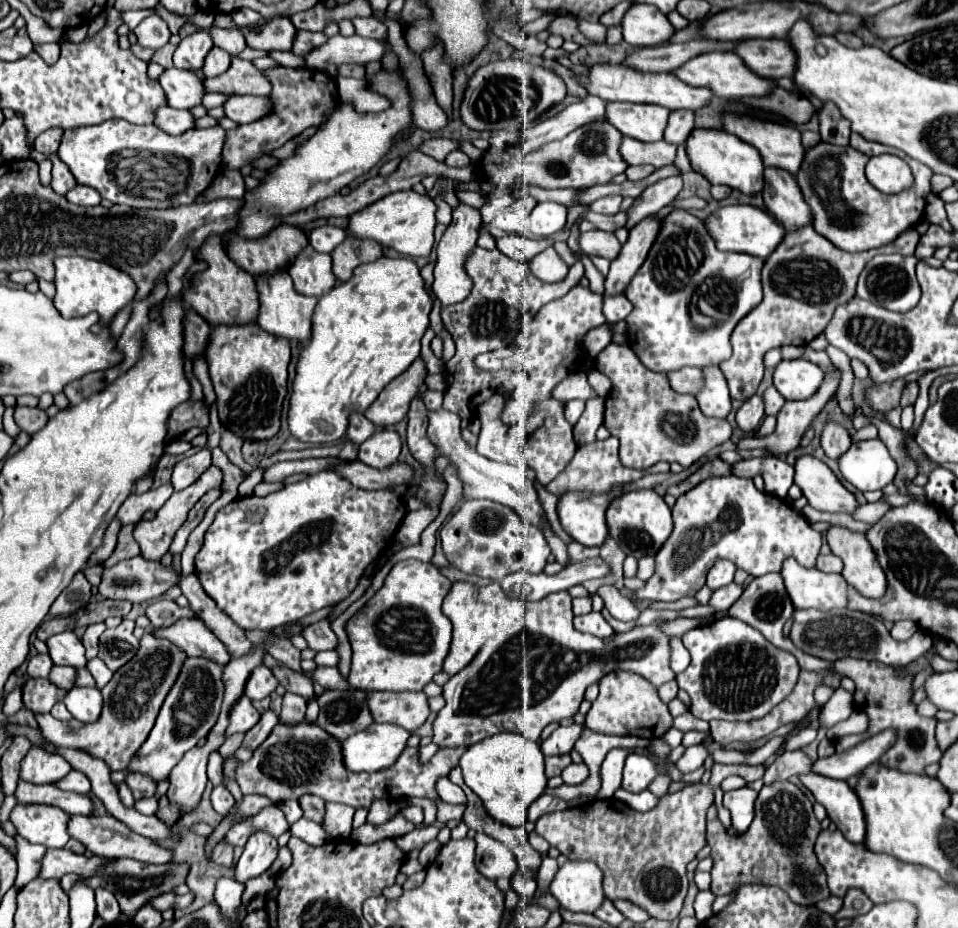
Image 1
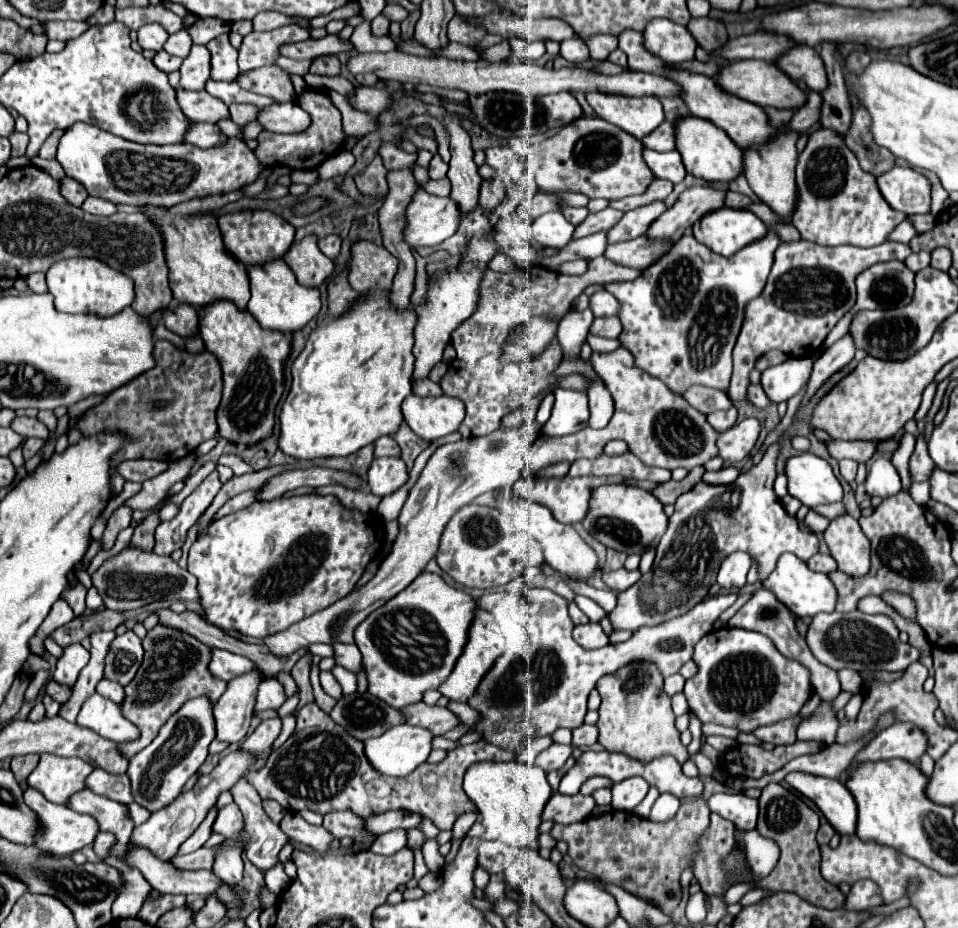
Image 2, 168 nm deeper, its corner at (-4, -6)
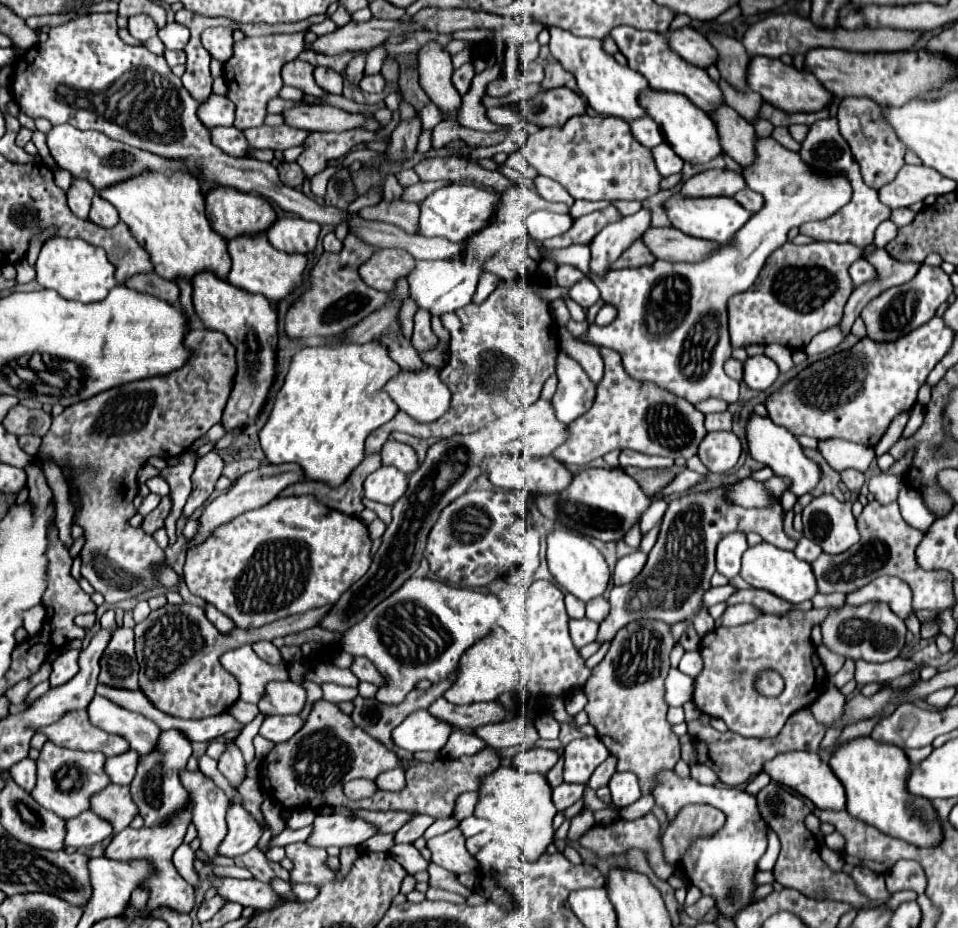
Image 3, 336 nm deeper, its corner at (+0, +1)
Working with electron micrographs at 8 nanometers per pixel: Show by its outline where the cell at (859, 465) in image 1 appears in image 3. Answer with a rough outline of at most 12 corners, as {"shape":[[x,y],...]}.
{"shape":[[879,471],[869,491],[883,505],[897,499],[903,479]]}

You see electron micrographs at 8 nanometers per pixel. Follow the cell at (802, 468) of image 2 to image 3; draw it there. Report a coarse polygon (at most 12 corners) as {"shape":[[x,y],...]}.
{"shape":[[751,415],[749,453],[789,479],[797,497],[821,481],[821,467],[797,437]]}

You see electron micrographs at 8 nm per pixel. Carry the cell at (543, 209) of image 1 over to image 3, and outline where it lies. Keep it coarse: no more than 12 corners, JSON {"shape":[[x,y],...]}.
{"shape":[[535,211],[527,229],[535,241],[563,235],[571,215]]}

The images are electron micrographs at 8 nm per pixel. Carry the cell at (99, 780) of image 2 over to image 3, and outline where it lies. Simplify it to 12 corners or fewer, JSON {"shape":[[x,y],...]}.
{"shape":[[139,753],[109,757],[105,769],[111,783],[129,785]]}

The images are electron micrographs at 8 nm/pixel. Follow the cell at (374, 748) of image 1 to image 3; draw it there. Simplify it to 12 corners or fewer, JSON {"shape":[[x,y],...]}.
{"shape":[[419,709],[393,729],[409,753],[441,751],[449,723]]}

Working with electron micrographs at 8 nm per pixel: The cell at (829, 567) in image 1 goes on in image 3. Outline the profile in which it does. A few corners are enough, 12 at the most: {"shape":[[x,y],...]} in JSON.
{"shape":[[801,537],[795,551],[801,561],[813,563],[823,549]]}

